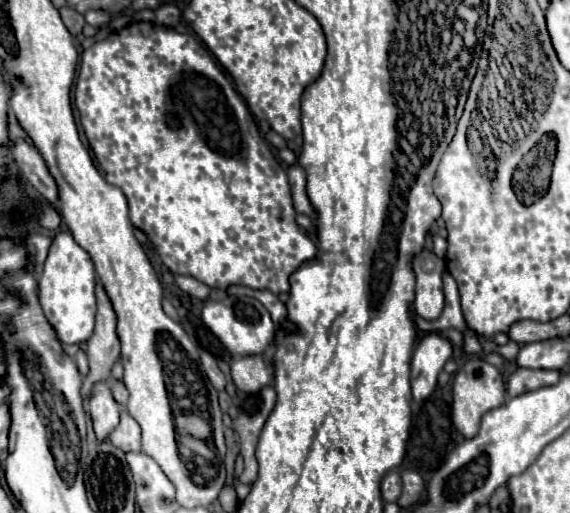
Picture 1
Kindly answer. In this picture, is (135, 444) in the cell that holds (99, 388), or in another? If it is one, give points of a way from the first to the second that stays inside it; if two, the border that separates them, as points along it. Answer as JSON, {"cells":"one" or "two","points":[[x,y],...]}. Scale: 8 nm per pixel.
{"cells":"two","points":[[107,439],[109,433],[113,431],[113,429],[119,424],[121,407]]}

